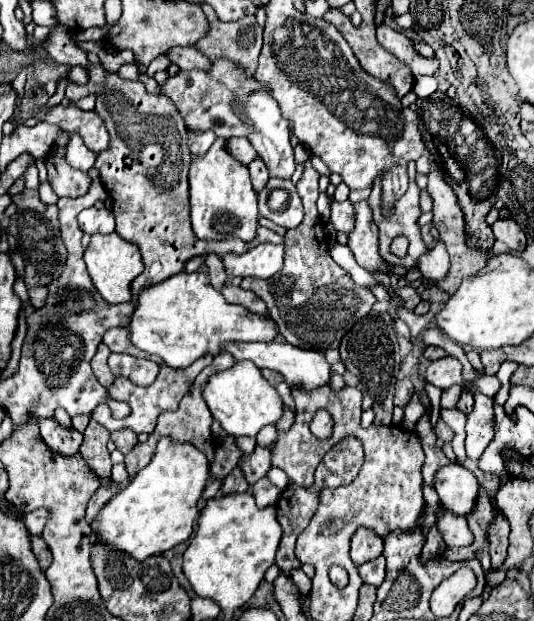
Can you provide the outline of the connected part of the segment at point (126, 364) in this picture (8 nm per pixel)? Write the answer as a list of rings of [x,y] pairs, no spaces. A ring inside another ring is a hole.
[[[111,354],[109,364],[111,364],[111,372],[115,378],[119,378],[119,376],[129,378],[137,386],[149,386],[159,374],[157,362],[139,360],[129,354]]]

